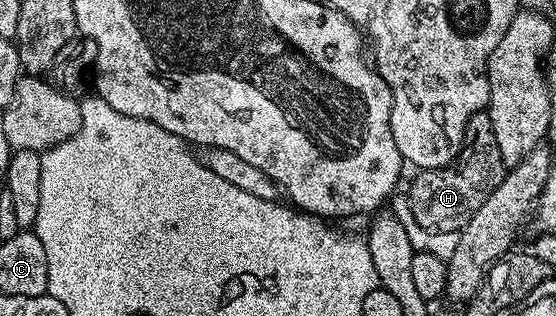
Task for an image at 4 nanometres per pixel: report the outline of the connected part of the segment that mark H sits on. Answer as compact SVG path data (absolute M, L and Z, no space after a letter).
M488 110L480 111L467 121L465 130L465 143L457 158L448 167L431 169L430 171L418 170L409 187L407 198L413 219L423 229L451 233L462 231L475 217L479 205L495 193L499 181L503 181L506 173L505 162L499 153L499 145L495 142L495 129L491 129L491 117Z

